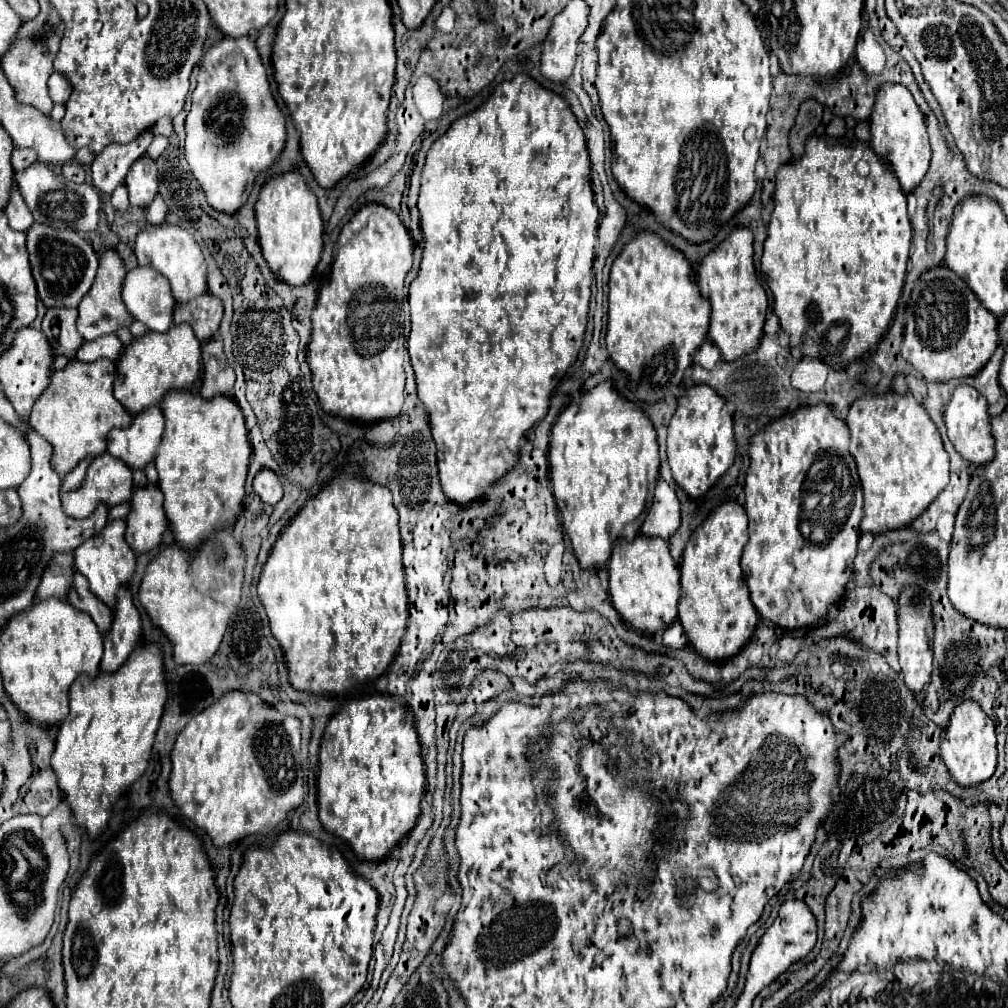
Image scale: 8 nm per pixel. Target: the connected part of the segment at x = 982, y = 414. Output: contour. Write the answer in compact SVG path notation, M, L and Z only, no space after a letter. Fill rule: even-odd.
M958 385L952 393L952 399L944 411L944 421L948 429L948 439L972 465L984 465L994 459L994 437L990 433L990 415L986 399L970 385Z

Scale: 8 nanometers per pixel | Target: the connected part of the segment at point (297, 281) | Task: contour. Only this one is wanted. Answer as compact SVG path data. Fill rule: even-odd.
M286 171L266 181L260 189L254 211L258 223L258 243L268 267L274 275L278 275L278 279L290 285L304 285L320 261L324 223L316 195L310 191L300 171Z

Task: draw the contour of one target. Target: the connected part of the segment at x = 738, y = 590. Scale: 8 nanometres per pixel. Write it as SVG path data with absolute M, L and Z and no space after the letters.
M726 501L718 505L692 533L682 553L680 575L682 595L678 601L678 619L688 635L688 643L710 661L730 659L742 643L750 641L760 619L752 605L748 585L740 567L742 551L748 543L748 519L742 505Z

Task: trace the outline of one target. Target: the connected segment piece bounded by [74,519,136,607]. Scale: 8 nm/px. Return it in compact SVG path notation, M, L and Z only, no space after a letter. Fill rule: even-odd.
M124 519L108 521L106 527L98 535L86 539L86 543L82 543L82 547L78 547L78 551L74 551L74 567L88 579L92 593L102 603L106 603L108 607L114 607L116 589L130 581L130 577L134 573L134 567L136 567L134 551L130 551L130 547L126 547L124 531L126 531L126 521Z

